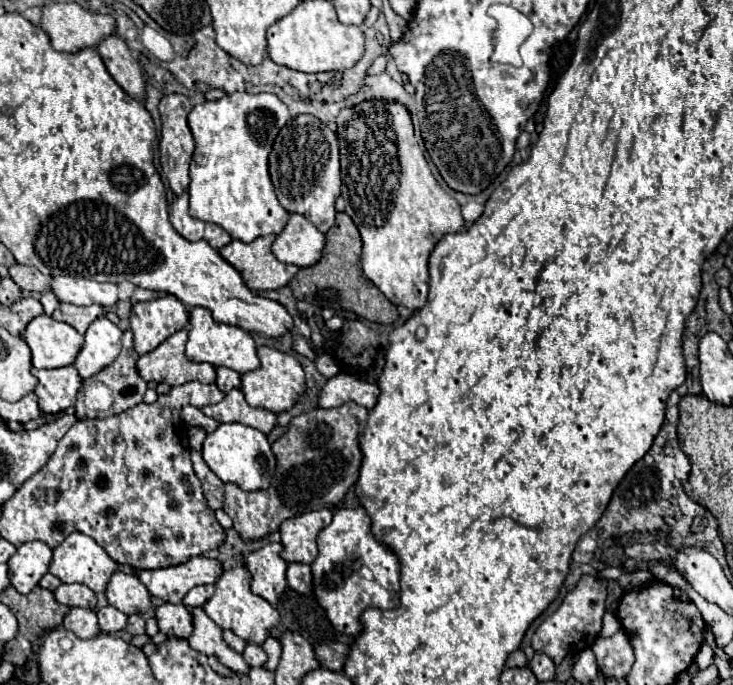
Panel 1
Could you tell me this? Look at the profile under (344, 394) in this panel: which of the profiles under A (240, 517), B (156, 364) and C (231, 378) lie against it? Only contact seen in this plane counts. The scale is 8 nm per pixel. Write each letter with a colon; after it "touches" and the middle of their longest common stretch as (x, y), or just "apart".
A: touches (345, 403)
B: apart
C: apart

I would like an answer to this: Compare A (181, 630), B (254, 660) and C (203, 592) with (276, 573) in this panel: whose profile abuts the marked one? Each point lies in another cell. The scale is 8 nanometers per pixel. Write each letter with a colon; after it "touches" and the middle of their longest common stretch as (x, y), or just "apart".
A: apart
B: apart
C: apart

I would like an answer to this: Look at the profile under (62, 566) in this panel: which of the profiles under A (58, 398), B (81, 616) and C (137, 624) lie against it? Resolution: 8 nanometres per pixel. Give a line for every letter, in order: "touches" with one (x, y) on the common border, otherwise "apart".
A: apart
B: apart
C: apart

